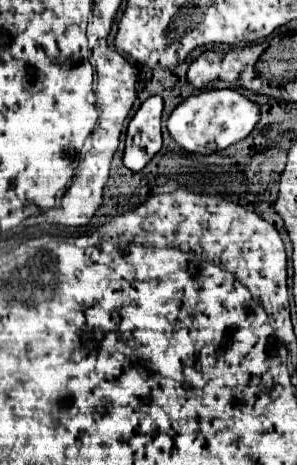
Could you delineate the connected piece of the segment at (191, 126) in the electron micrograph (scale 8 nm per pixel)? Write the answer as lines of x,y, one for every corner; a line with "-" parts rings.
231,88
207,90
181,102
167,120
167,130
187,152
208,155
247,138
259,122
259,106

